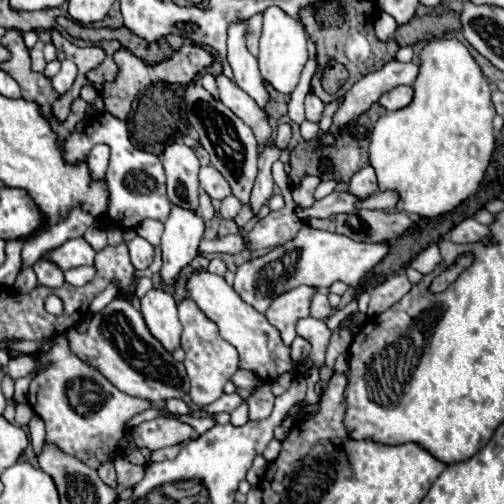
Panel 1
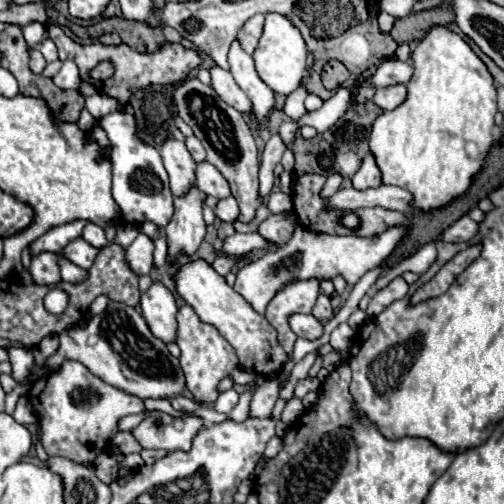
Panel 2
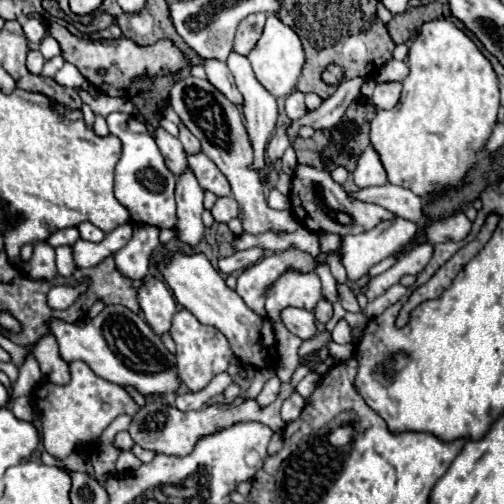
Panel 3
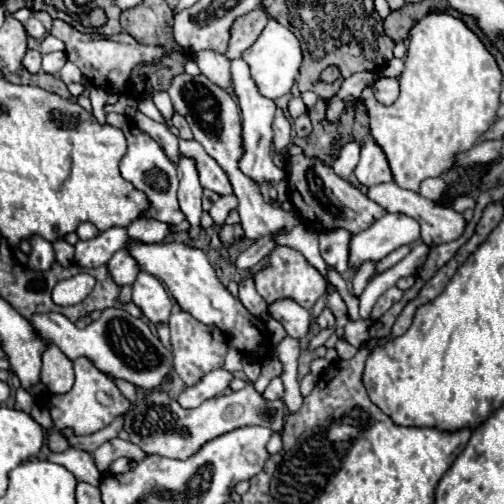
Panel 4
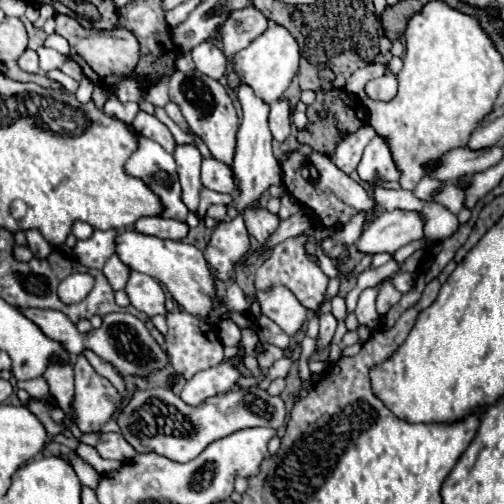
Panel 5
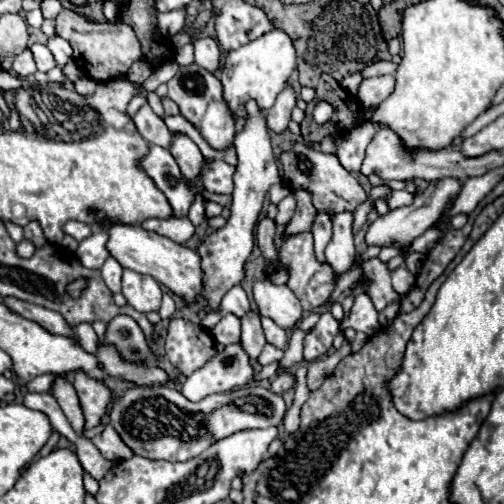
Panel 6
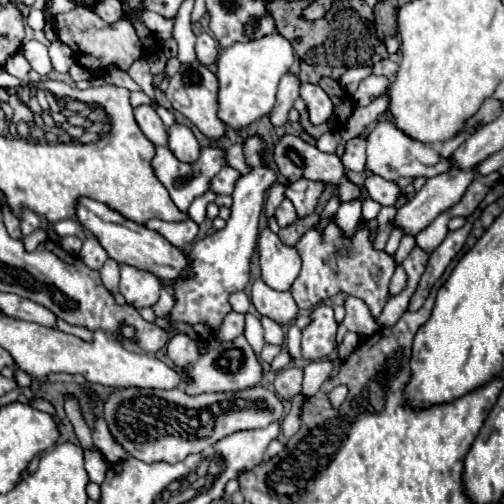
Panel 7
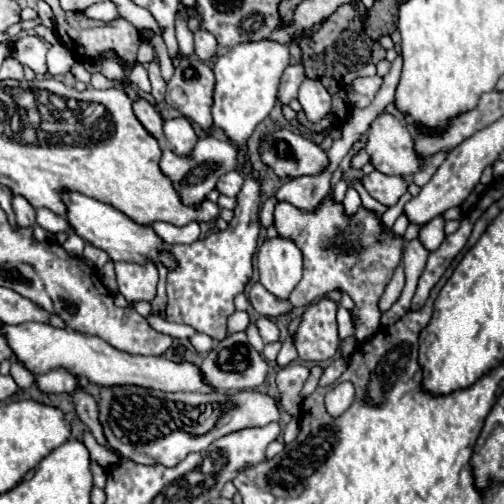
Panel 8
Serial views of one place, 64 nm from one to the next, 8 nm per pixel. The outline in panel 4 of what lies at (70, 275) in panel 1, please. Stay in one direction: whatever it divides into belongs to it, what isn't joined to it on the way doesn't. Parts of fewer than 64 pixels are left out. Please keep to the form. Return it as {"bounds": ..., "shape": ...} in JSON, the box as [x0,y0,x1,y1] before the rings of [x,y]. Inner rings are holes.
{"bounds":[54,240,74,266],"shape":[[[58,240],[58,242],[54,244],[54,252],[56,252],[56,260],[58,260],[62,266],[72,264],[74,246],[70,246],[66,240]]]}

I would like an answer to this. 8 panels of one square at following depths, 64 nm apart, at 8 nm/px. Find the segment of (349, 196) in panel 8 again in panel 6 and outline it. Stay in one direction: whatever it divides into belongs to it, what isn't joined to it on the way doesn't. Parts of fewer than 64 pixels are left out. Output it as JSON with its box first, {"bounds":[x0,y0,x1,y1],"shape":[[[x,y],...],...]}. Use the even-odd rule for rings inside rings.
{"bounds":[326,212,354,276],"shape":[[[338,212],[334,216],[334,236],[330,244],[326,246],[326,260],[332,264],[336,276],[340,276],[344,270],[352,264],[354,250],[354,212]]]}

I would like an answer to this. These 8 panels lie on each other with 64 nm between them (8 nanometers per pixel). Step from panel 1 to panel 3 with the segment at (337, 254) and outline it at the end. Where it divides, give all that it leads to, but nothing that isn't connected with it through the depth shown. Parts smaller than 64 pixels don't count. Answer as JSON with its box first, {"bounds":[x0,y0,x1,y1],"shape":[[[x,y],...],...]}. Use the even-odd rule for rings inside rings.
{"bounds":[238,218,416,316],"shape":[[[396,218],[378,224],[376,228],[372,228],[372,232],[344,236],[340,254],[348,278],[352,282],[358,280],[368,272],[368,268],[372,268],[380,260],[400,252],[406,244],[410,244],[416,238],[416,234],[416,224],[404,218]],[[284,250],[284,252],[274,252],[266,258],[262,258],[260,262],[252,264],[250,268],[246,268],[240,278],[238,278],[238,296],[246,302],[246,306],[256,312],[258,316],[266,316],[266,308],[264,308],[264,292],[266,288],[286,270],[286,268],[294,268],[300,272],[310,272],[314,270],[316,262],[300,250]]]}

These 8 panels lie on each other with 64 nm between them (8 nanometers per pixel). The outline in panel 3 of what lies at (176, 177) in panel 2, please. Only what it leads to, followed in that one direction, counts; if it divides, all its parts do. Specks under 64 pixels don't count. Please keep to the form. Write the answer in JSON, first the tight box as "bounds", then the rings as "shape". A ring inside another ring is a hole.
{"bounds":[154,126,188,176],"shape":[[[162,126],[156,128],[154,132],[154,140],[168,164],[168,168],[178,176],[180,172],[184,172],[188,168],[188,162],[186,162],[186,154],[184,154],[184,148],[180,144],[180,140],[172,134],[168,134]]]}

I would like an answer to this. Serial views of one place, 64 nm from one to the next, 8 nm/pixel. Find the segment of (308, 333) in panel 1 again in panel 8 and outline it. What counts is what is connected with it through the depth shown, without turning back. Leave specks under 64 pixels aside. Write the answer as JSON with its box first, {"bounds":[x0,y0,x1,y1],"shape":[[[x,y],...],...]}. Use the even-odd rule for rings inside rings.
{"bounds":[248,282,292,316],"shape":[[[256,282],[250,292],[248,292],[248,300],[254,306],[254,310],[262,316],[280,316],[288,310],[292,310],[292,304],[288,300],[276,300],[260,282]]]}

